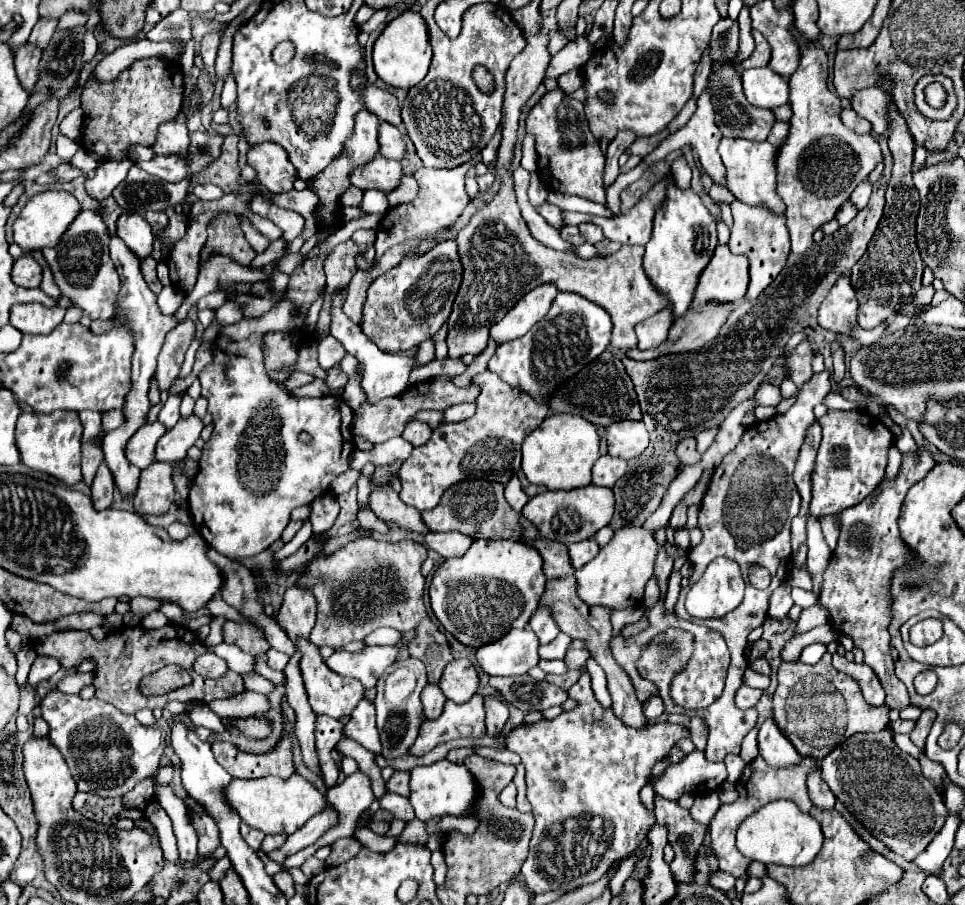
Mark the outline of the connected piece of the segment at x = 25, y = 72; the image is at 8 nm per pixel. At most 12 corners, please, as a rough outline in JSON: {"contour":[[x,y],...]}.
{"contour":[[15,50],[17,76],[29,94],[39,80],[41,52]]}

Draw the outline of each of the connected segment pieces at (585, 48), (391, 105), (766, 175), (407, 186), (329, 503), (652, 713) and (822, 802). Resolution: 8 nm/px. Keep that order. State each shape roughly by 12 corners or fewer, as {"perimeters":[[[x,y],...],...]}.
{"perimeters":[[[585,34],[551,58],[545,78],[557,80],[591,56]],[[355,71],[351,85],[365,86],[367,110],[401,126],[401,108],[391,92],[371,86]],[[723,138],[727,186],[749,206],[785,214],[775,146]],[[411,176],[401,179],[401,186],[387,195],[393,208],[411,202],[419,191]],[[331,492],[311,502],[313,534],[335,524],[339,504]],[[659,696],[643,702],[643,714],[647,718],[659,718],[665,708]],[[809,774],[809,798],[819,810],[835,808],[835,796],[821,780]]]}

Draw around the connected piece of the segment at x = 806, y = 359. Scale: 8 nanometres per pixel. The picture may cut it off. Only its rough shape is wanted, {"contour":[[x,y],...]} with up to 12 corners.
{"contour":[[797,344],[791,354],[783,354],[789,380],[803,384],[811,378],[811,344]]}

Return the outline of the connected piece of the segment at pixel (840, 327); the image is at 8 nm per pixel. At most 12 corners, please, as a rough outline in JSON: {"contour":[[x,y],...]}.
{"contour":[[837,280],[819,306],[819,326],[845,334],[855,326],[857,298]]}

